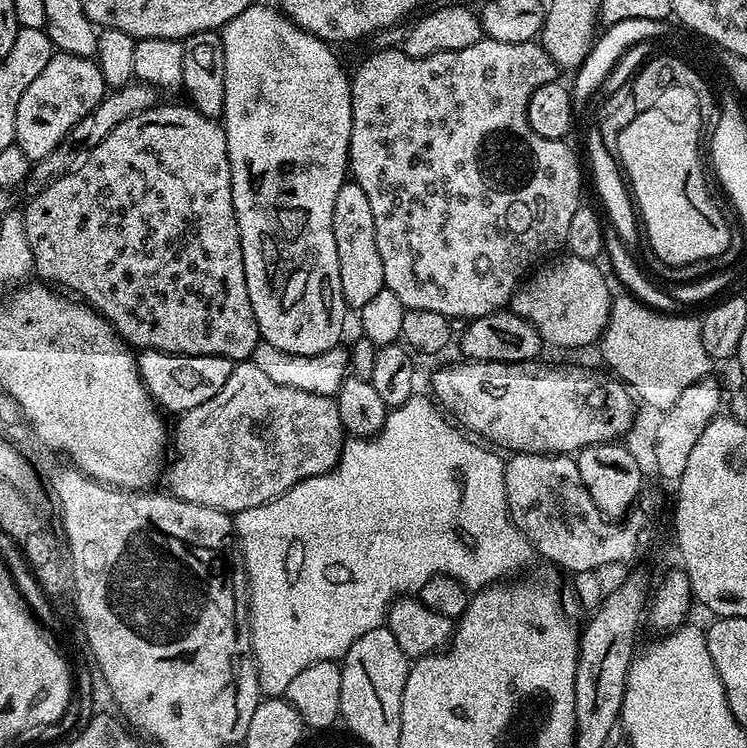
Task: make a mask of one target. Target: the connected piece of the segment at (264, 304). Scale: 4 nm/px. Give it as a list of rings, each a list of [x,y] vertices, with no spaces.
[[[253,2],[246,10],[242,10],[242,14],[238,14],[238,18],[230,18],[230,22],[226,22],[224,27],[219,29],[220,41],[222,42],[222,54],[226,58],[226,102],[224,103],[224,115],[222,123],[224,133],[226,134],[226,150],[230,158],[230,182],[232,183],[232,197],[234,198],[234,210],[236,211],[236,221],[238,222],[238,230],[240,231],[240,241],[242,242],[242,262],[246,270],[246,290],[250,290],[250,302],[254,306],[254,318],[258,322],[258,330],[260,338],[264,344],[270,346],[278,346],[278,350],[286,350],[290,354],[322,354],[326,350],[337,347],[341,343],[340,335],[344,332],[344,315],[350,312],[348,304],[342,298],[342,278],[338,278],[338,246],[334,246],[334,198],[338,198],[338,190],[346,182],[346,173],[349,171],[348,166],[348,147],[350,146],[350,134],[352,133],[352,86],[350,83],[349,73],[344,73],[344,68],[340,65],[340,60],[331,52],[329,45],[323,40],[319,40],[314,34],[310,34],[306,30],[302,30],[288,16],[280,11],[279,7],[268,4],[260,4]]]

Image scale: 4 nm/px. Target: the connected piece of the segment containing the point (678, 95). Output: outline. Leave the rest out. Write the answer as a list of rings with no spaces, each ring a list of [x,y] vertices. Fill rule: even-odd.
[[[672,87],[649,109],[642,109],[637,113],[634,120],[618,134],[614,151],[619,167],[630,185],[634,207],[642,221],[642,232],[646,240],[648,236],[647,247],[666,264],[696,264],[699,260],[723,257],[724,252],[730,248],[730,222],[713,202],[710,184],[704,181],[704,168],[700,165],[702,149],[698,138],[701,113],[702,106],[695,97],[694,90]]]

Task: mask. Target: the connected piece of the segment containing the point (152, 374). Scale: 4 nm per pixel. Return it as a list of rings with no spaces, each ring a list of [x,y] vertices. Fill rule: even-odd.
[[[145,348],[137,355],[136,365],[146,390],[157,405],[165,413],[183,414],[194,410],[194,406],[202,406],[202,402],[210,402],[210,398],[214,398],[218,390],[226,386],[233,361],[224,356],[175,356],[173,352]]]

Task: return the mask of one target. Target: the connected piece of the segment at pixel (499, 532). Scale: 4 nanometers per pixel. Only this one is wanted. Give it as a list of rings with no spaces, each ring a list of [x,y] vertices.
[[[414,394],[405,404],[389,411],[386,422],[377,436],[349,439],[340,452],[338,462],[326,474],[306,478],[295,484],[290,490],[286,490],[278,498],[274,498],[262,506],[254,506],[250,510],[235,513],[236,538],[244,558],[244,571],[248,573],[246,603],[248,625],[252,628],[252,655],[256,657],[256,673],[260,691],[265,697],[283,697],[290,686],[290,678],[302,674],[302,670],[306,670],[306,666],[314,666],[314,662],[343,661],[350,646],[354,646],[354,642],[358,638],[362,638],[362,634],[370,634],[370,630],[379,628],[385,623],[388,606],[393,600],[419,593],[421,586],[431,576],[441,574],[453,576],[455,580],[462,582],[465,588],[479,590],[519,573],[516,571],[528,559],[533,559],[532,545],[518,530],[518,526],[514,526],[508,513],[504,460],[501,457],[496,457],[497,453],[491,447],[469,438],[455,423],[445,419],[438,411],[437,405],[427,395],[425,396]]]

